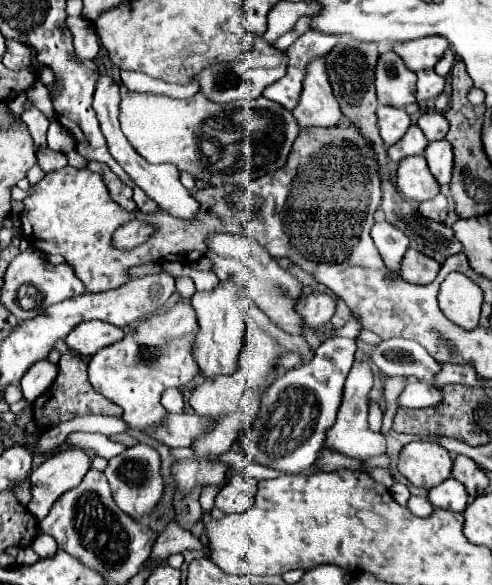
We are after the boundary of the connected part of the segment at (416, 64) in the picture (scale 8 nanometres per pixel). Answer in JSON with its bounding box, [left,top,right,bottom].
[393,38,449,72]

